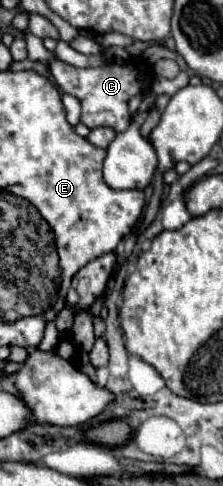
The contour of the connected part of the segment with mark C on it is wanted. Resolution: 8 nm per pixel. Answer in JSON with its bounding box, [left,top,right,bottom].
[49,61,151,133]

